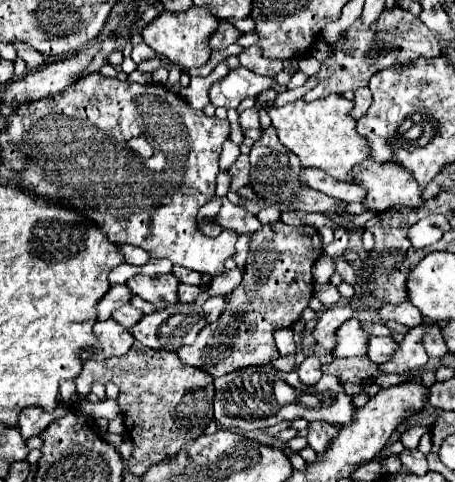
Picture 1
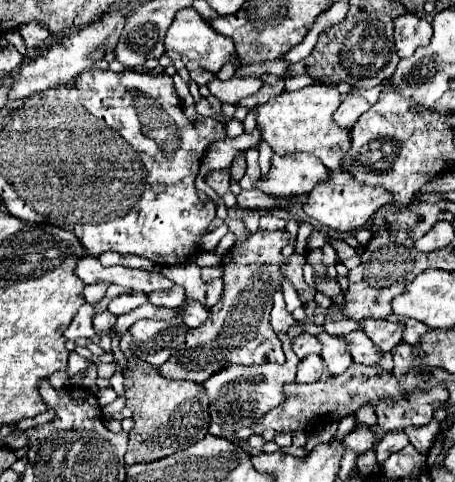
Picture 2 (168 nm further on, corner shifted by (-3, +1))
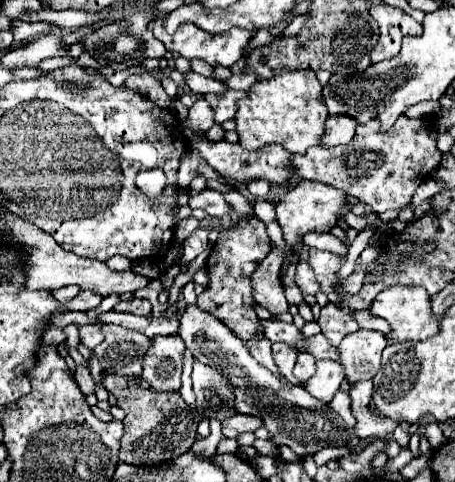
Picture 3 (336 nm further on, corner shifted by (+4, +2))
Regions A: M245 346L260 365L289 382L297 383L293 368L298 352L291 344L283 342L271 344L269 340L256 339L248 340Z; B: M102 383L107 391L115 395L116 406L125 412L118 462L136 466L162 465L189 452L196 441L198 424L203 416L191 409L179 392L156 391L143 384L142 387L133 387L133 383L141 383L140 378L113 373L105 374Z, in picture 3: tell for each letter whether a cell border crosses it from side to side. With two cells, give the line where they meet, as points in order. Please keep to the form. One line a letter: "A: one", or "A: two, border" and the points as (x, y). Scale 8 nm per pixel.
A: two, border (272, 344), (270, 351), (280, 374)
B: one

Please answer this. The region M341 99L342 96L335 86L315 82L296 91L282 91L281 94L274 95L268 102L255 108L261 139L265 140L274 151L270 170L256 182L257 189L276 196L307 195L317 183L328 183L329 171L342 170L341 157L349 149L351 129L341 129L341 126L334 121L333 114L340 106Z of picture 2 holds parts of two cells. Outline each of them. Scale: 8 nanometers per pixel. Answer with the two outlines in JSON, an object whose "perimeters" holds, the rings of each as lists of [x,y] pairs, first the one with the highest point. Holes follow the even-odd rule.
{"perimeters":[[[[317,82],[296,91],[282,91],[255,108],[261,139],[278,155],[312,154],[327,170],[341,171],[341,157],[351,143],[351,129],[341,129],[333,117],[341,99],[342,96],[335,86]]],[[[312,154],[271,157],[268,173],[256,182],[257,189],[276,196],[309,194],[317,183],[328,183],[329,170]]]]}

